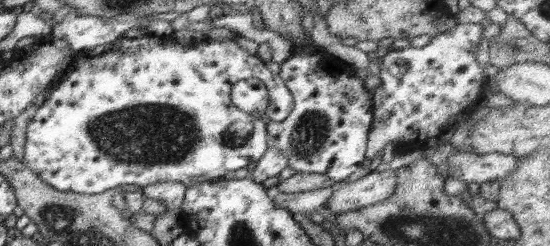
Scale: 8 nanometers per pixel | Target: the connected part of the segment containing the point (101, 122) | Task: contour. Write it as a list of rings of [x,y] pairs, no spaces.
[[[146,34],[141,38],[128,38],[125,35],[121,35],[112,43],[79,53],[74,57],[70,69],[64,73],[63,80],[55,85],[55,89],[51,91],[51,96],[37,109],[35,116],[27,125],[22,164],[31,168],[43,182],[50,184],[53,188],[61,192],[80,195],[103,194],[106,190],[123,186],[123,184],[137,185],[142,188],[149,186],[149,184],[157,184],[157,182],[181,182],[181,184],[185,184],[186,188],[189,188],[193,184],[201,184],[201,182],[207,182],[207,180],[219,180],[219,178],[226,177],[228,172],[245,168],[251,162],[261,160],[263,154],[269,149],[265,122],[259,117],[243,112],[233,104],[230,97],[234,84],[249,78],[259,78],[263,85],[267,86],[269,94],[267,115],[270,120],[275,122],[285,120],[293,110],[294,98],[292,92],[287,88],[284,80],[278,74],[273,74],[257,54],[249,54],[249,52],[237,45],[234,39],[203,40],[199,44],[183,46],[173,36],[164,38]]]

